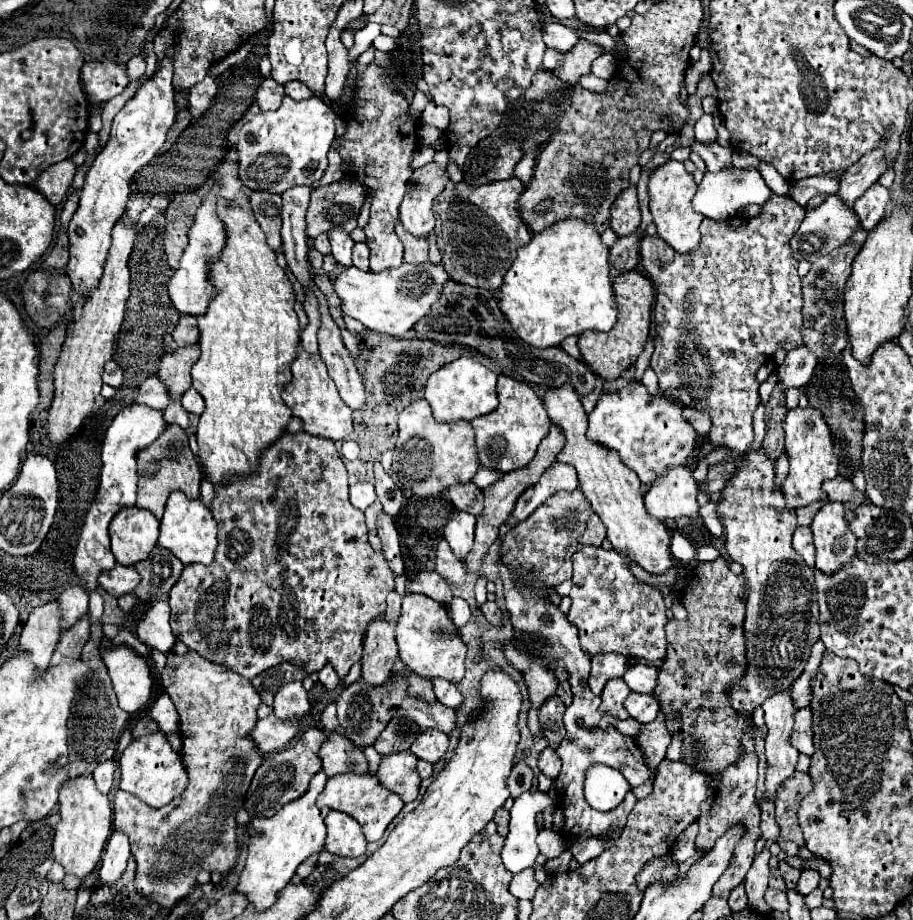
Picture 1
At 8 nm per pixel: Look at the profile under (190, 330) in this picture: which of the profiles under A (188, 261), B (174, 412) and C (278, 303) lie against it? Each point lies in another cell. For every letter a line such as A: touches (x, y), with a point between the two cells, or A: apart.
A: touches (188, 315)
B: apart
C: touches (198, 330)

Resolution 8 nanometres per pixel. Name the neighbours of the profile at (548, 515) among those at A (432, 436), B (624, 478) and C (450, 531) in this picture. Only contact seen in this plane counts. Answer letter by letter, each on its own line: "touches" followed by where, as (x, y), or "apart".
A: apart
B: touches (599, 519)
C: apart

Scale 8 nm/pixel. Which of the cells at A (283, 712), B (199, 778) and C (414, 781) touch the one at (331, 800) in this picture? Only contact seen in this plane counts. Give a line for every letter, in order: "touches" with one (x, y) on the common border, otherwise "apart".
A: apart
B: apart
C: touches (389, 789)

